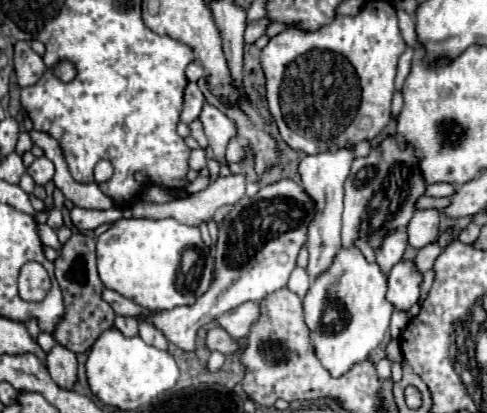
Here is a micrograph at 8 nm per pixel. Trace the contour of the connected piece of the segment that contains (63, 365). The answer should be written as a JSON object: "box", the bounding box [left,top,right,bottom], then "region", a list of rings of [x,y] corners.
{"box":[46,344,78,388],"region":[[[54,344],[54,348],[48,352],[46,366],[48,366],[48,372],[50,372],[52,380],[58,386],[74,388],[76,372],[78,372],[78,362],[76,362],[76,354],[74,352],[66,350],[60,344]]]}

